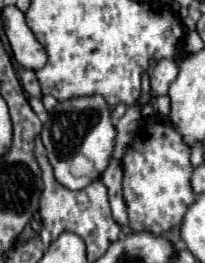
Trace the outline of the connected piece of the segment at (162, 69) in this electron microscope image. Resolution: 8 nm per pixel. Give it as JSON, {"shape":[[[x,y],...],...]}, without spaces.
{"shape":[[[161,59],[153,73],[149,75],[149,81],[151,81],[151,93],[153,97],[161,97],[161,95],[167,95],[167,89],[171,85],[171,81],[175,81],[179,69],[175,65],[175,61],[167,61],[167,59]]]}

